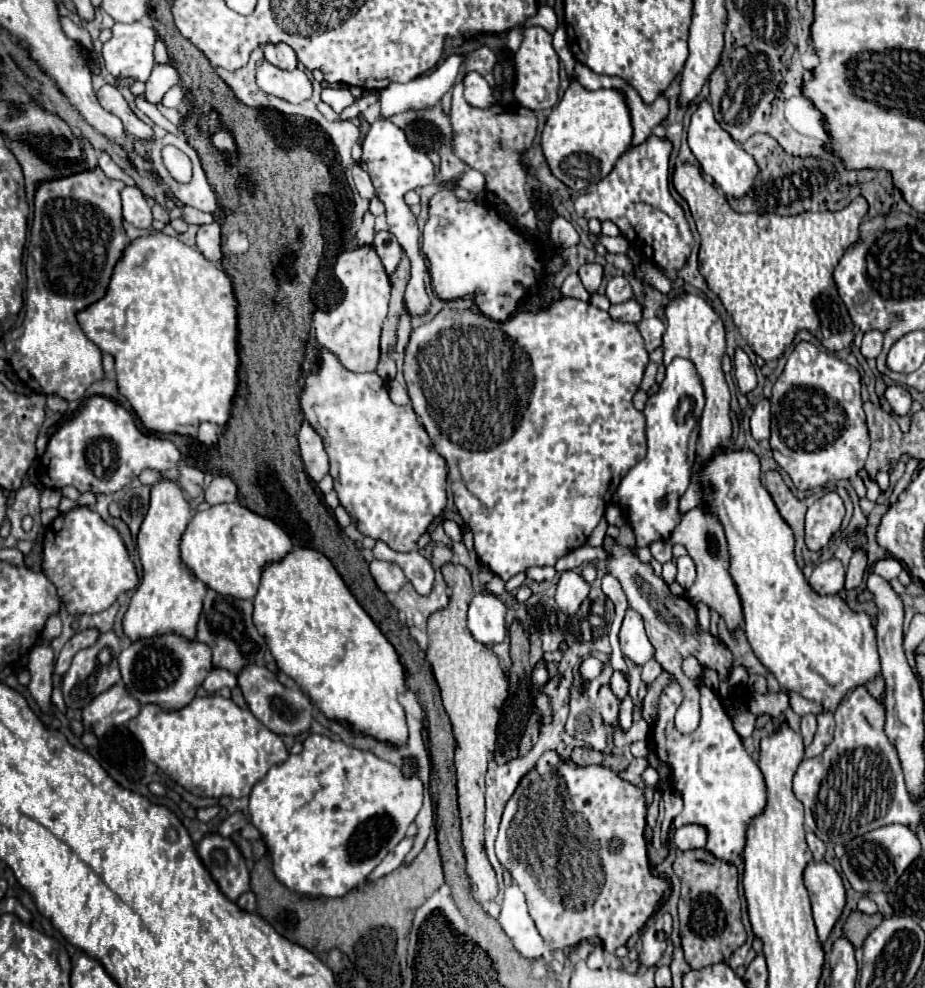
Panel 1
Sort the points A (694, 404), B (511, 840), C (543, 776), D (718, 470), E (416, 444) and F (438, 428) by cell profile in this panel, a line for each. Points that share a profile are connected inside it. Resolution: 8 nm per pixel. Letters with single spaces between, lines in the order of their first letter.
A
B C
D
E
F

